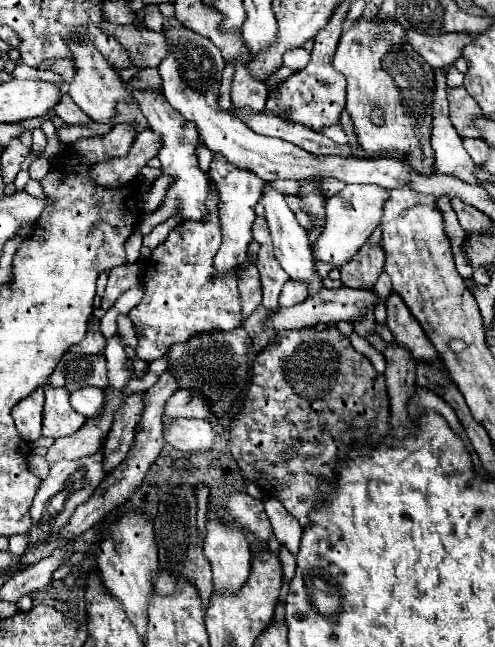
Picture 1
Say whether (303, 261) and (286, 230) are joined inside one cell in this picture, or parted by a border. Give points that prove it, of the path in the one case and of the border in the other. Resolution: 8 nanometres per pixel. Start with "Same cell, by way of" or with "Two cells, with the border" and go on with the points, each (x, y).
Same cell, by way of (289, 254)

